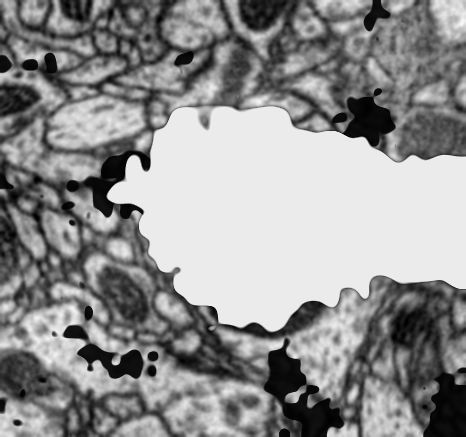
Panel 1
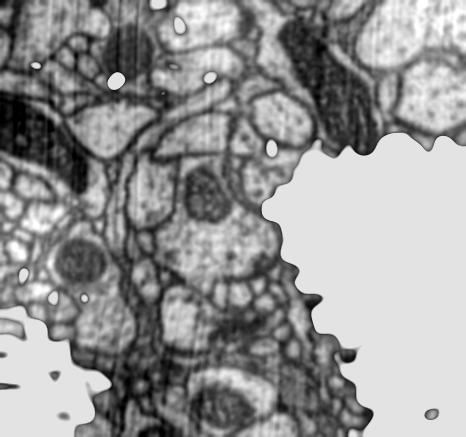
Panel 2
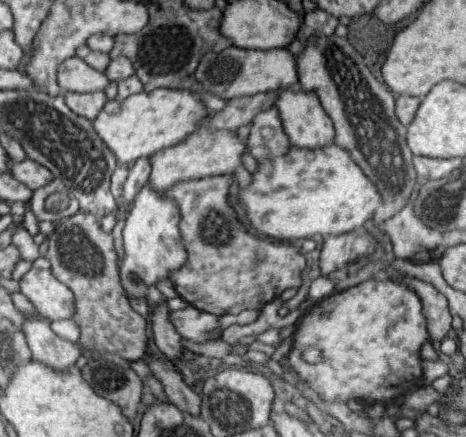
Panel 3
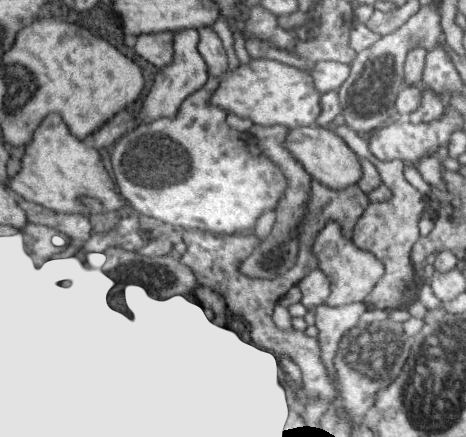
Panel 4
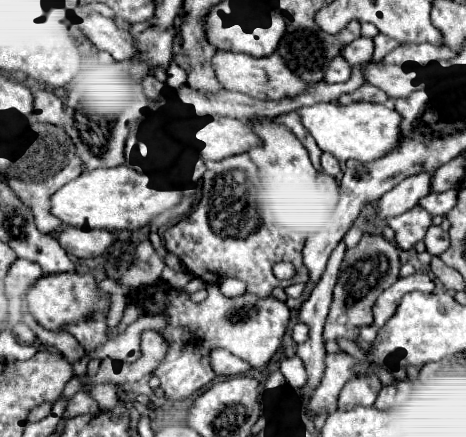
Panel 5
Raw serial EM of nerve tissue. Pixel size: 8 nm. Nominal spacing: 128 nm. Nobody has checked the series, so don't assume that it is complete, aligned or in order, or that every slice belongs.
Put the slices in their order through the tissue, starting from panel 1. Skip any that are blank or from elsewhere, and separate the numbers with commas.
1, 5, 2, 3, 4

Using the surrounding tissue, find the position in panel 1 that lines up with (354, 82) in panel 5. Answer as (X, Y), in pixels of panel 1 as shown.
(117, 78)

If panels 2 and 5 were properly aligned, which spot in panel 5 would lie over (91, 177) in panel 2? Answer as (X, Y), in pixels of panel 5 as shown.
(359, 178)

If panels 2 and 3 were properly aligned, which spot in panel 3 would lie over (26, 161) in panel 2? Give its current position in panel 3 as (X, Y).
(41, 157)

